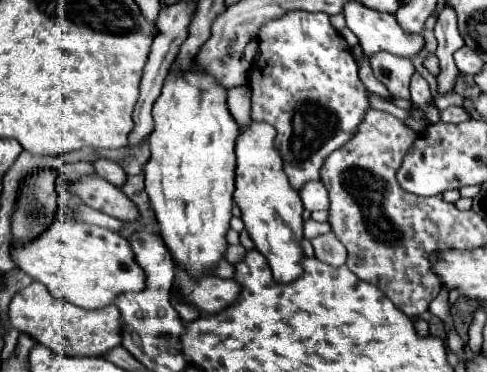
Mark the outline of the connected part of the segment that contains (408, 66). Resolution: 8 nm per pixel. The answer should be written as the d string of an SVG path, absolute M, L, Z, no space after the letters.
M378 52L370 58L374 76L388 88L388 92L394 98L410 100L408 84L414 74L414 66L410 60L404 60L400 56L392 56L388 52Z

